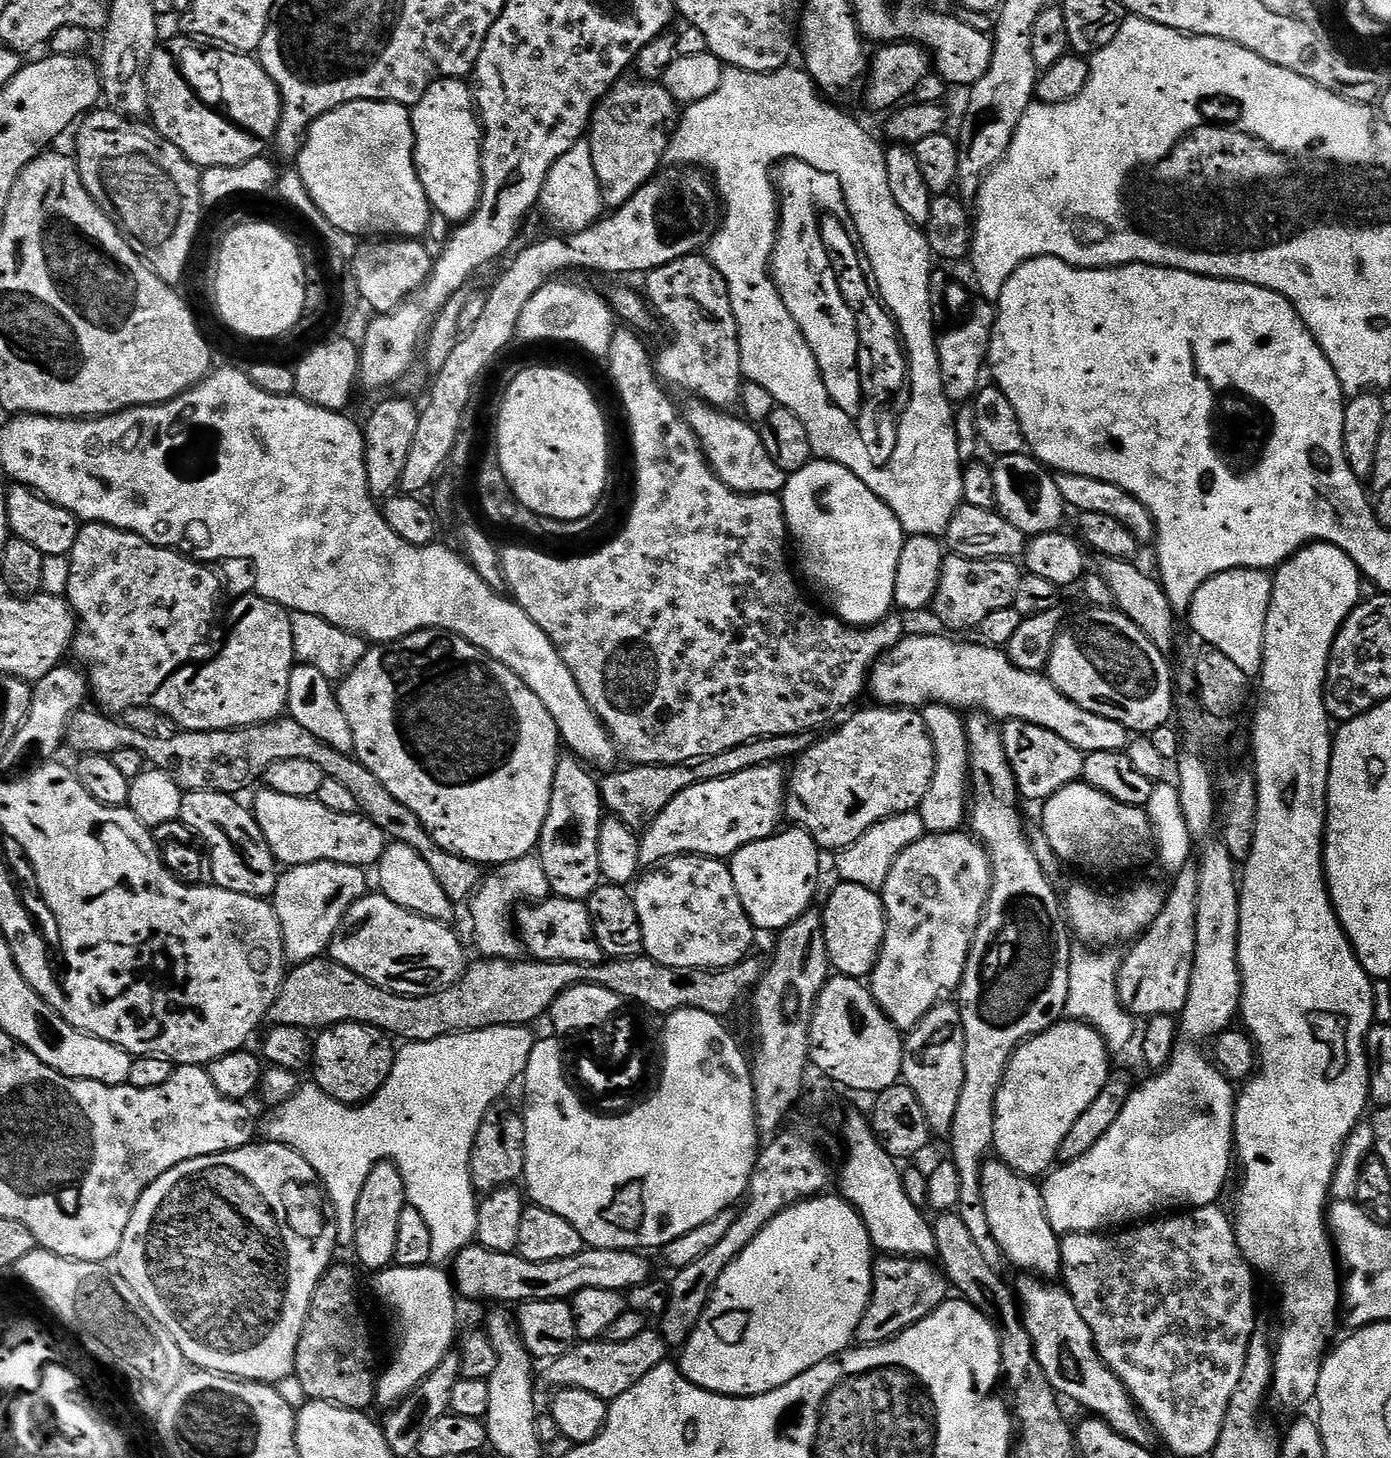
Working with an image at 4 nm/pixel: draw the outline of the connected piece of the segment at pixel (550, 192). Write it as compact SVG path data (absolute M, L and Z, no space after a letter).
M581 138L573 148L566 150L566 154L562 154L562 158L553 162L540 195L538 208L539 211L544 211L545 218L560 234L581 232L586 230L589 224L595 224L601 219L600 183L592 172L592 155L588 149L587 139Z

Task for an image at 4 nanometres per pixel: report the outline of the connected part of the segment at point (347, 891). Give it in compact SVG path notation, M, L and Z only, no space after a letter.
M310 862L306 866L294 866L281 871L276 877L276 888L270 897L272 909L282 930L282 942L284 943L284 959L289 965L305 964L308 960L321 959L331 949L332 939L342 926L342 918L346 918L346 910L354 906L354 902L369 895L369 873L362 868L355 868L342 862Z

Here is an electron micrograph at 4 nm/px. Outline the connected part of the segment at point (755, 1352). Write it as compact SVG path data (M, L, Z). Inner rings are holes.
M839 1194L828 1195L813 1196L811 1200L804 1200L778 1214L778 1218L774 1218L774 1222L770 1222L770 1226L766 1226L766 1230L762 1230L762 1234L758 1234L758 1238L754 1238L754 1242L750 1242L750 1246L746 1246L746 1250L742 1250L742 1254L734 1258L734 1262L730 1262L730 1266L726 1266L722 1278L718 1278L716 1288L708 1299L708 1305L694 1334L690 1334L690 1338L682 1346L681 1352L684 1353L681 1354L680 1360L678 1359L680 1371L691 1384L697 1384L708 1392L717 1392L723 1396L761 1396L770 1390L778 1390L778 1386L786 1386L786 1382L798 1378L798 1374L818 1366L818 1362L826 1362L830 1357L839 1356L853 1347L858 1322L862 1322L862 1314L866 1314L866 1306L872 1297L874 1249L866 1226L856 1213L856 1207Z

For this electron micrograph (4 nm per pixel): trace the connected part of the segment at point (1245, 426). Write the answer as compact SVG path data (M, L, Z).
M1244 388L1214 390L1212 405L1214 410L1210 422L1210 443L1218 459L1237 470L1247 470L1263 462L1276 436L1276 412L1272 412L1272 408L1268 408L1260 396L1244 392Z

